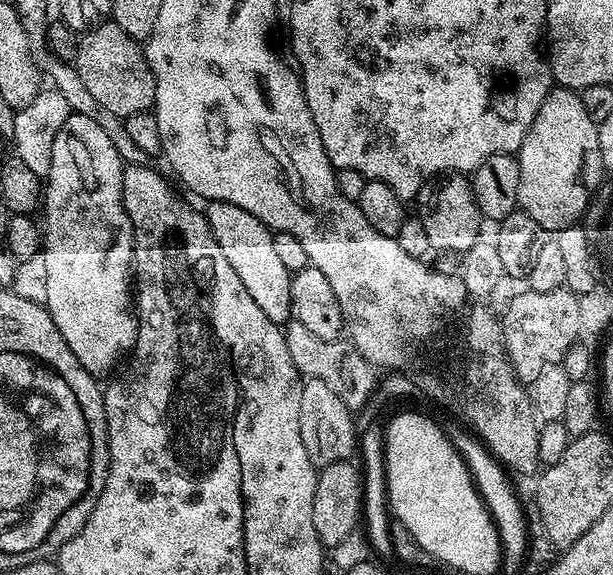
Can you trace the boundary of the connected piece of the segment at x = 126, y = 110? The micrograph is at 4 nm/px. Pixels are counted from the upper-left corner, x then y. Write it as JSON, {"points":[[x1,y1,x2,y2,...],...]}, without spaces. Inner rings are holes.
{"points":[[114,22,98,24,78,37,73,65,79,72,85,87,101,106,110,113,126,118,138,112,148,111,155,102,155,79,147,61,147,53,121,26]]}

